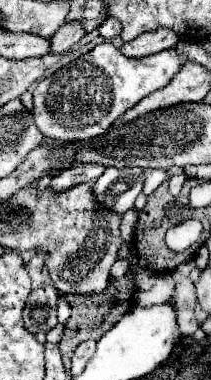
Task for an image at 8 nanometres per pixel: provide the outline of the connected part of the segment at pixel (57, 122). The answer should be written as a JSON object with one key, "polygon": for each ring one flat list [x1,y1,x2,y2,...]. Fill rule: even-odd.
{"polygon":[[101,43,77,61,61,67,39,81,33,91,33,119,45,137,59,141,81,141,103,135,127,109,149,93,165,87,187,63,185,55,165,49,153,57,129,59,111,43]]}

